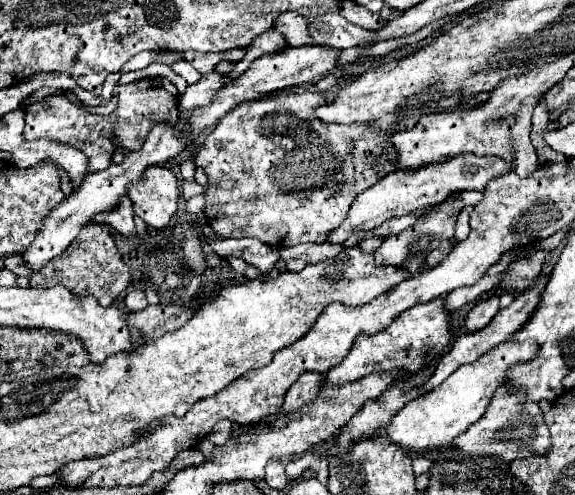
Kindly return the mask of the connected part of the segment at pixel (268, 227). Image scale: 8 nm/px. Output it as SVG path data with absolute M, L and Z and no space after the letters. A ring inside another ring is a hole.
M315 90L281 94L277 98L243 102L219 120L194 159L197 168L203 168L208 176L205 216L215 234L237 240L257 238L277 248L303 242L323 244L327 232L345 220L351 200L385 174L391 174L391 152L387 152L387 144L391 144L389 132L375 130L375 126L321 124L313 114L317 104L325 104L325 98ZM335 180L351 180L347 192L335 192Z

